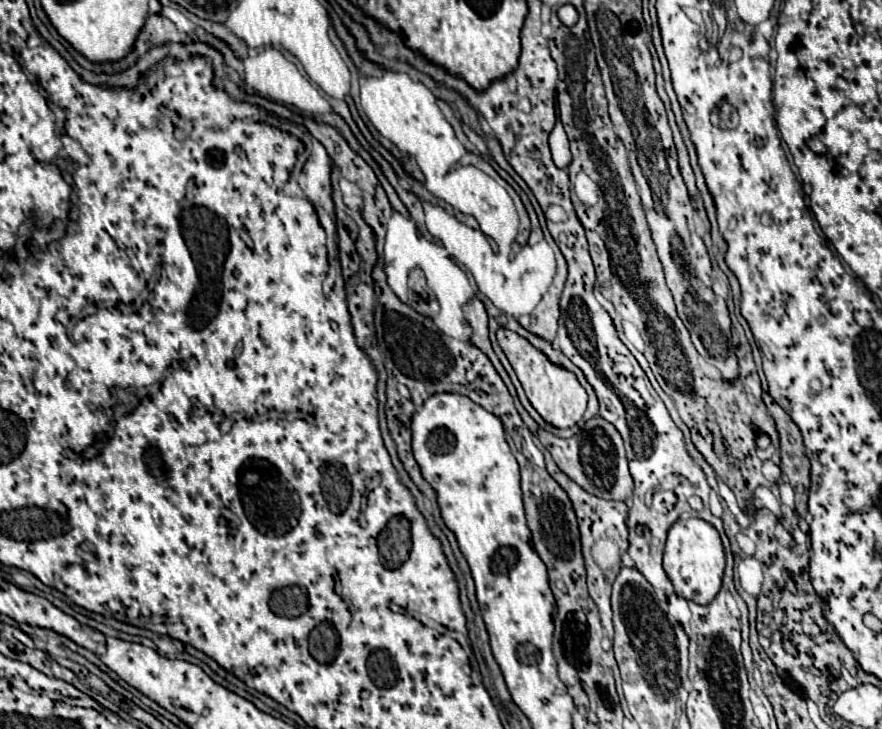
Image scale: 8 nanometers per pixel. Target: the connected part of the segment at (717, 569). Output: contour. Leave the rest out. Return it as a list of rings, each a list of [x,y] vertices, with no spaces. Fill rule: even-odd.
[[[679,518],[667,534],[663,568],[677,596],[691,600],[695,604],[709,604],[721,588],[721,578],[725,570],[725,554],[719,532],[705,520]]]

